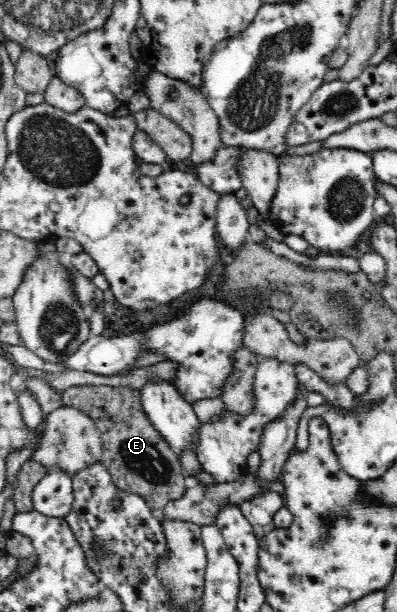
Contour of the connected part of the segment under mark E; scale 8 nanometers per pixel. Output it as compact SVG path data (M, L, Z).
M86 385L72 386L62 392L63 404L77 410L84 411L89 415L95 426L100 430L104 449L101 462L110 472L115 486L121 491L135 494L143 498L149 509L158 512L163 509L167 502L181 499L187 490L184 484L186 474L181 467L180 459L177 454L167 445L167 441L153 428L147 413L142 407L141 393L137 389L126 386L92 386Z

